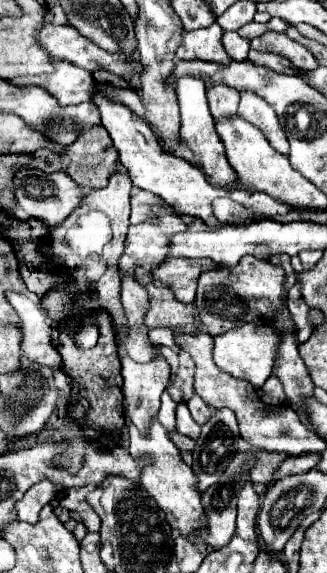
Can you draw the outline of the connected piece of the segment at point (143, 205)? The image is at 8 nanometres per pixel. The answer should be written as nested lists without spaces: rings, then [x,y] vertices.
[[[132,188],[132,214],[130,214],[130,224],[140,224],[152,216],[152,204],[162,204],[162,208],[168,208],[158,196],[152,196],[146,190]]]

